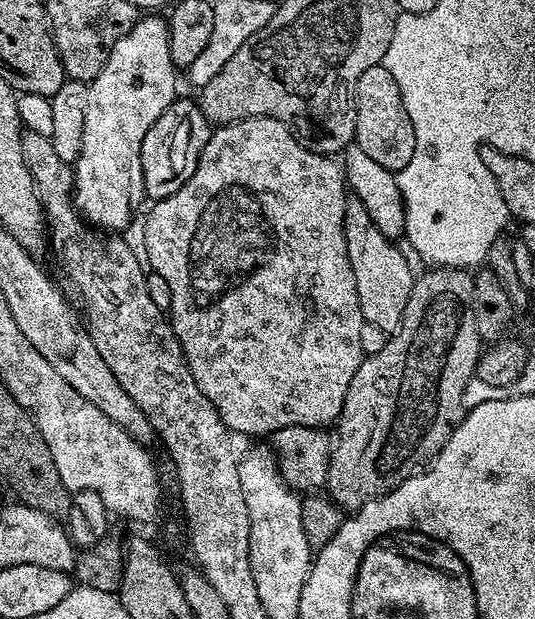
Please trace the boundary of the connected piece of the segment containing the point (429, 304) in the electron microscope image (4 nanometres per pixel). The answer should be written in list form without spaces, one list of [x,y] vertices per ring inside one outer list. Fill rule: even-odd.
[[[428,268],[424,275],[413,281],[410,300],[406,300],[406,312],[402,316],[398,329],[389,337],[380,352],[367,355],[364,363],[358,368],[358,372],[354,372],[354,380],[350,380],[350,388],[346,388],[346,398],[342,404],[340,417],[334,423],[336,438],[334,434],[331,439],[332,451],[328,461],[326,494],[340,507],[341,511],[355,512],[360,510],[367,502],[373,502],[375,498],[380,498],[383,494],[389,494],[391,490],[401,486],[413,474],[425,469],[432,459],[442,452],[442,448],[448,443],[450,436],[464,418],[466,409],[463,406],[462,396],[466,391],[467,382],[475,375],[476,365],[482,353],[482,339],[475,326],[474,318],[474,282],[473,275],[467,270]]]

